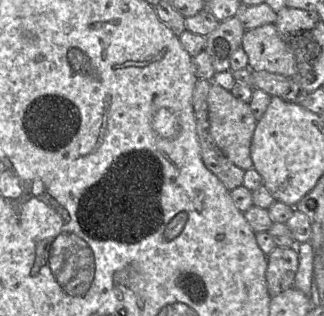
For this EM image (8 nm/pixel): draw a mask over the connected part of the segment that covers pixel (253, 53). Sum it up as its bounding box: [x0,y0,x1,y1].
[242,24,297,77]

